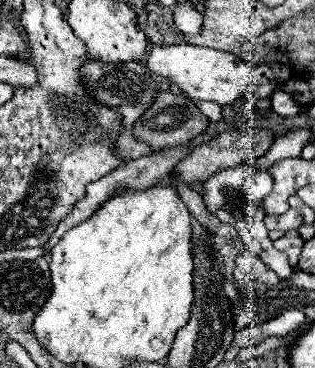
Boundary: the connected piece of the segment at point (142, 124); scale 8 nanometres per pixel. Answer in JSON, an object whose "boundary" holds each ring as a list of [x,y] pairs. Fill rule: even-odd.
{"boundary":[[[166,91],[166,93],[160,93],[160,101],[154,103],[150,109],[146,109],[146,113],[134,123],[132,135],[134,135],[134,139],[138,139],[138,141],[150,145],[154,151],[158,151],[162,147],[174,147],[188,139],[194,139],[206,127],[208,127],[208,117],[202,115],[188,97],[172,95],[170,91]]]}

